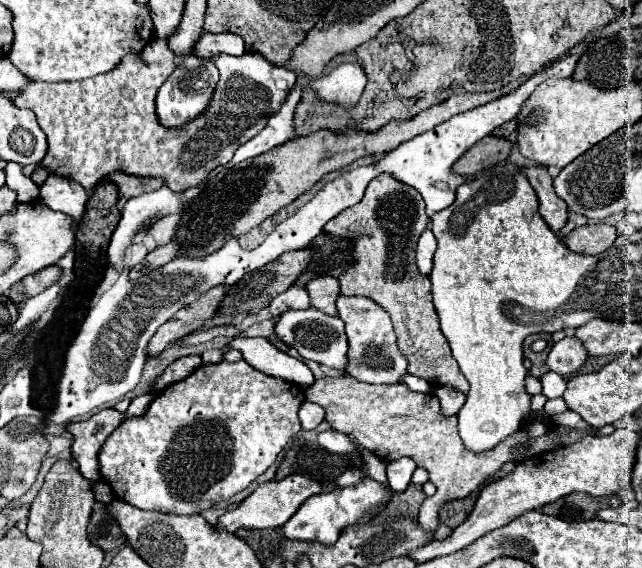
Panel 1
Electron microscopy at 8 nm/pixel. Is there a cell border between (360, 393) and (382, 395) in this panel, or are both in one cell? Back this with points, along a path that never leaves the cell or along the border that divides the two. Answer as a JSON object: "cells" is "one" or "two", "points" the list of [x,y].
{"cells":"one","points":[[371,389]]}

